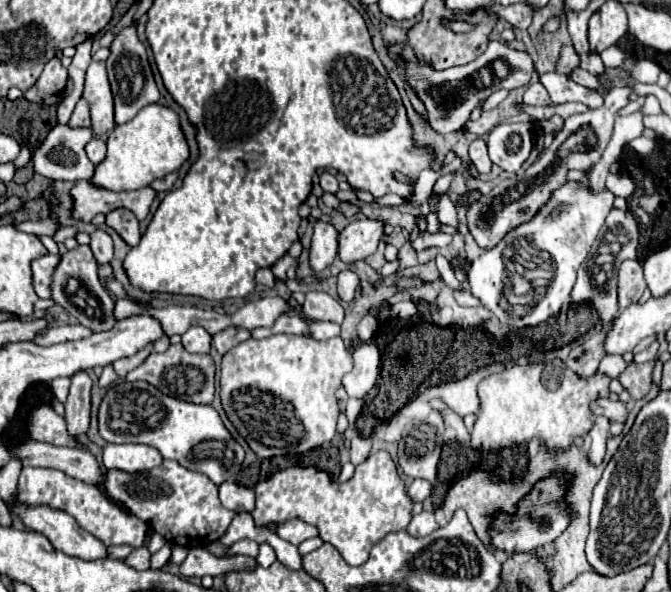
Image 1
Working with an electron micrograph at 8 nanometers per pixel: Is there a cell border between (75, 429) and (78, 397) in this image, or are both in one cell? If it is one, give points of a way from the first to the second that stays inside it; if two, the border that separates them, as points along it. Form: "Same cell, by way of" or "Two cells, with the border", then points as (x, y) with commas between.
Same cell, by way of (77, 413)

